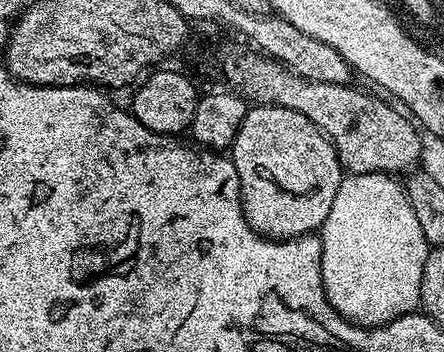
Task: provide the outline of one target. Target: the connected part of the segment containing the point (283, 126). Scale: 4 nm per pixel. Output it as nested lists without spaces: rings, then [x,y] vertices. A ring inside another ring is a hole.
[[[277,104],[249,107],[246,118],[242,118],[242,126],[238,126],[230,158],[234,162],[234,170],[238,170],[244,217],[257,234],[270,240],[292,240],[295,236],[319,233],[326,222],[326,214],[330,214],[330,206],[334,206],[334,194],[338,194],[338,186],[346,175],[327,134],[318,130],[306,114],[286,110]]]

